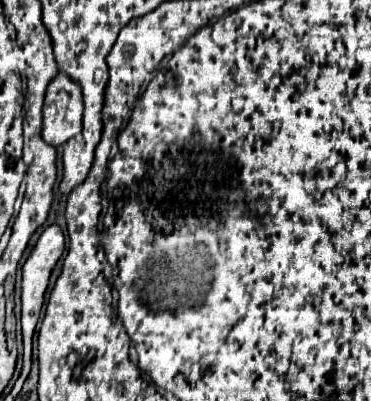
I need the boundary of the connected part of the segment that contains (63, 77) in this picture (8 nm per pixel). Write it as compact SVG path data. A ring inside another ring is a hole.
M59 72L45 92L43 106L43 140L61 146L69 138L79 136L83 116L81 86L65 72Z

